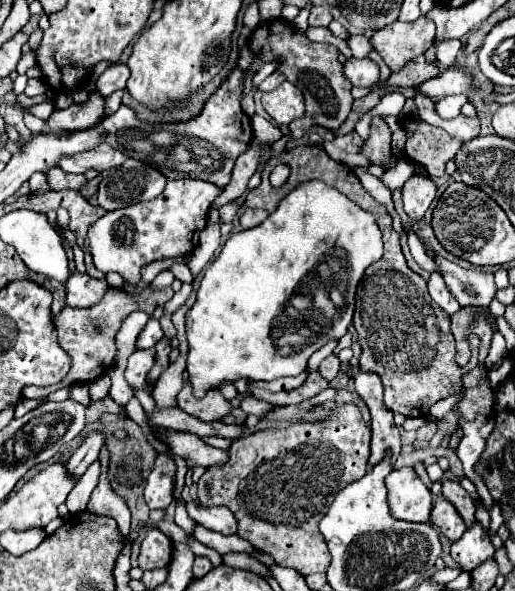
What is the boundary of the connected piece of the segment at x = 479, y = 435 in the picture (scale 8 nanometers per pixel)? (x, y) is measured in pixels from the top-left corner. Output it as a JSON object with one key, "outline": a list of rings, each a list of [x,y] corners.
{"outline":[[[480,415],[478,419],[473,421],[462,421],[466,423],[459,425],[462,427],[464,436],[460,439],[455,453],[462,462],[464,474],[476,486],[477,492],[483,500],[484,507],[490,510],[493,505],[493,498],[483,479],[474,472],[473,466],[480,459],[480,453],[484,451],[486,437],[490,435],[490,431],[494,427],[494,419],[492,419],[492,415]]]}

